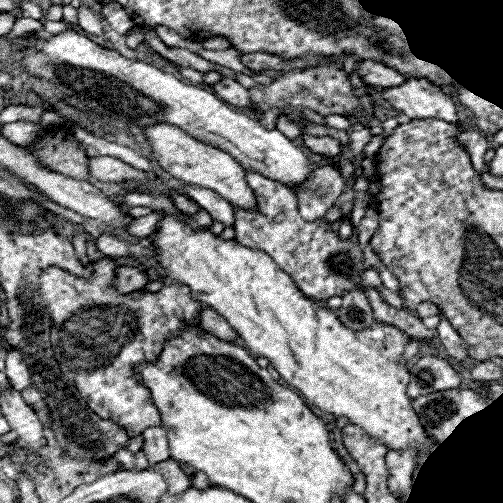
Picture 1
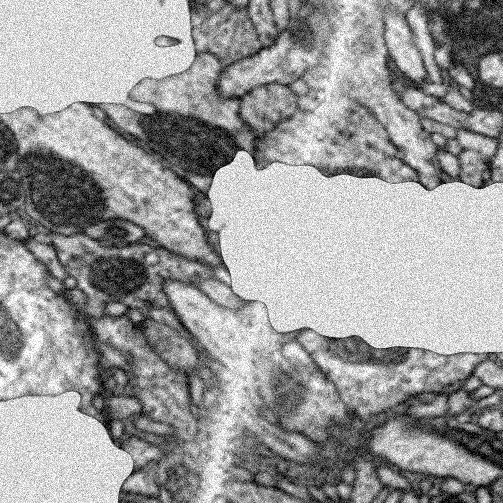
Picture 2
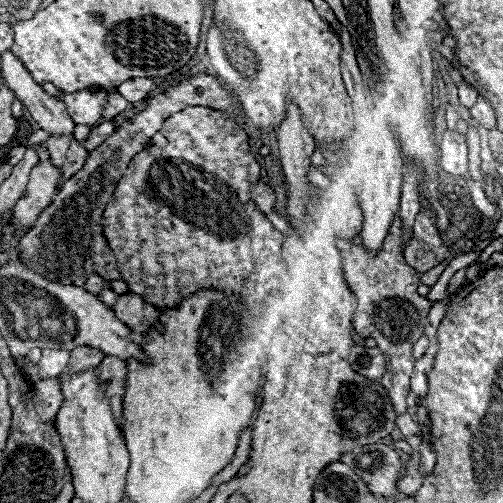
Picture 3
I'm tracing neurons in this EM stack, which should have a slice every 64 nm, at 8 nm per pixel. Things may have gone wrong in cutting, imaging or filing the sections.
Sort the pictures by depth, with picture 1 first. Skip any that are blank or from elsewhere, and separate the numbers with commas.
1, 3, 2

